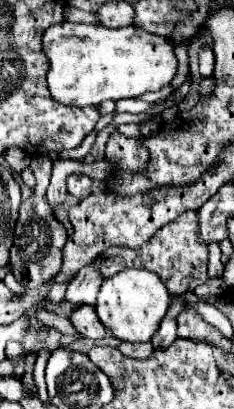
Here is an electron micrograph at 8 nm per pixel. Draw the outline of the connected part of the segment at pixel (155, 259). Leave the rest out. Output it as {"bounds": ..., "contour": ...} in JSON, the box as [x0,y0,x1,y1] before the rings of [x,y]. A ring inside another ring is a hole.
{"bounds":[96,211,208,293],"contour":[[[184,211],[178,219],[156,231],[156,235],[140,249],[110,247],[108,251],[104,251],[104,255],[100,255],[100,259],[96,259],[96,267],[100,269],[102,279],[112,277],[126,267],[146,269],[146,265],[150,265],[150,271],[154,271],[162,279],[170,293],[186,293],[206,283],[208,247],[204,247],[200,239],[196,239],[196,211]]]}

